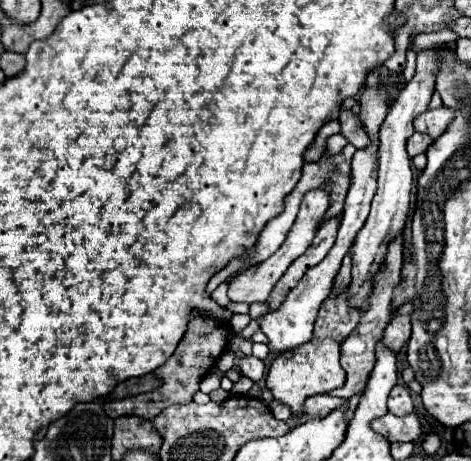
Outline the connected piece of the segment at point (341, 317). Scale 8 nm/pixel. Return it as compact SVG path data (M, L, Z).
M343 292L337 298L327 298L319 308L319 316L315 322L309 348L295 348L291 352L291 366L271 366L269 368L267 388L271 390L277 402L285 404L291 410L291 416L303 414L303 404L309 396L327 394L343 386L345 370L339 364L339 346L353 332L353 328L359 322L359 316L361 312L347 304L347 292Z

